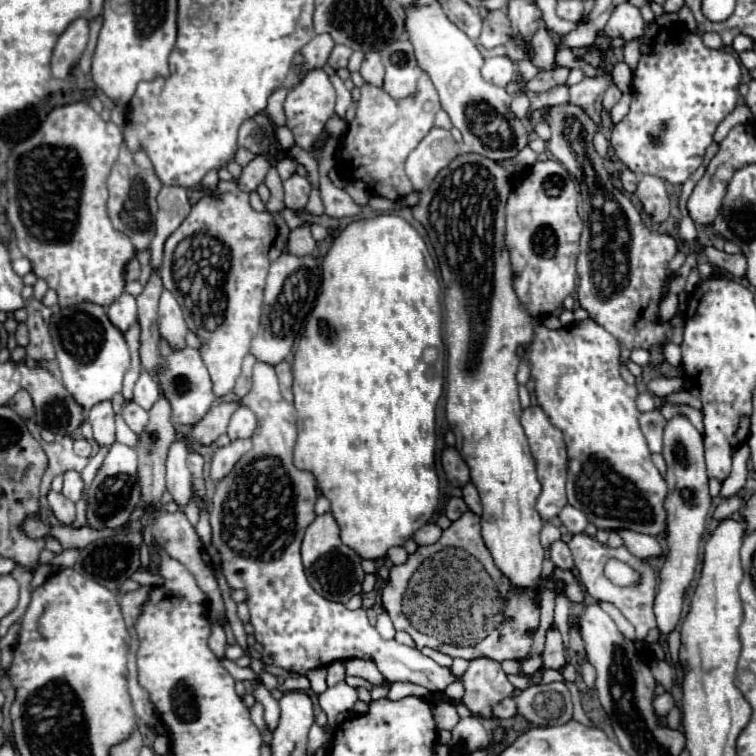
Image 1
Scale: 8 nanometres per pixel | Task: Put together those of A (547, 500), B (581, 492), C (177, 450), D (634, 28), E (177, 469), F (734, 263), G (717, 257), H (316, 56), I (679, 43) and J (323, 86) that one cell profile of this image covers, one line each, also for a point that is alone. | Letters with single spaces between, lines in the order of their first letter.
A
B
C E
D
F G
H
I
J

